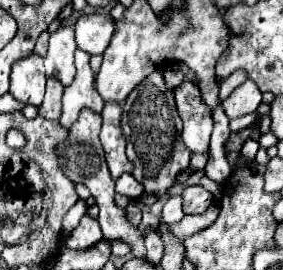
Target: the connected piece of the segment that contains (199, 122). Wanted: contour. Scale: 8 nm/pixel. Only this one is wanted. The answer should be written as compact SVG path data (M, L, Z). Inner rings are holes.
M184 79L182 85L174 89L177 112L182 117L182 141L192 153L208 153L210 133L212 133L212 109L200 99L200 89Z

